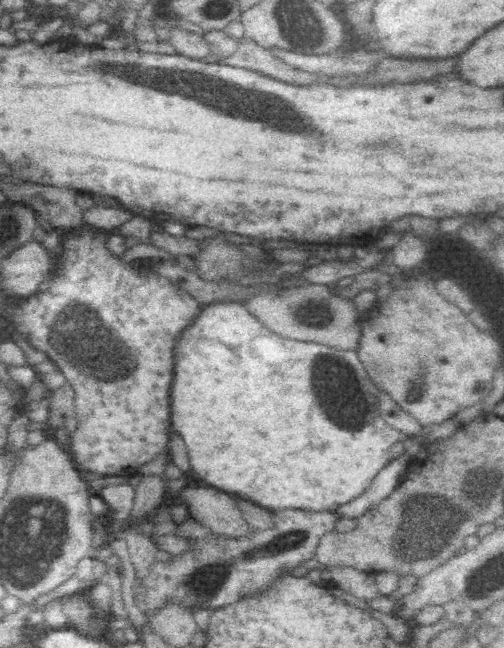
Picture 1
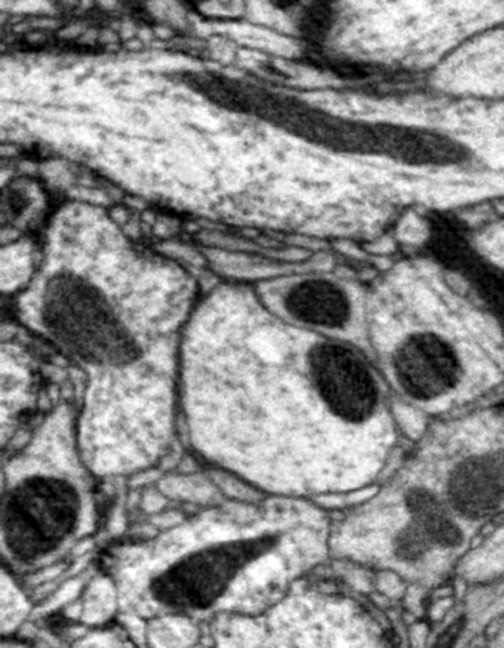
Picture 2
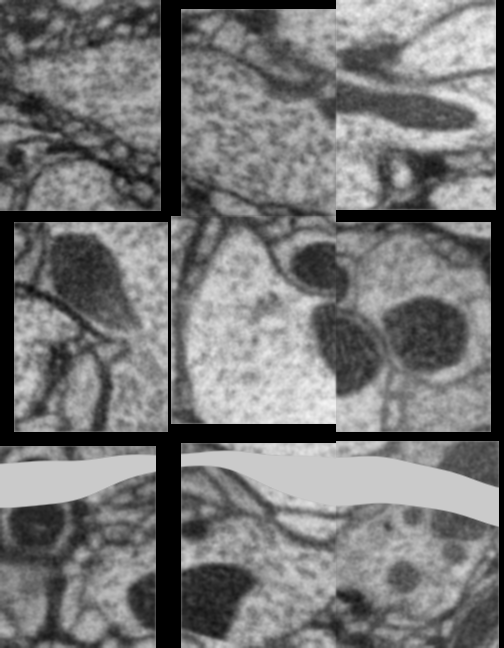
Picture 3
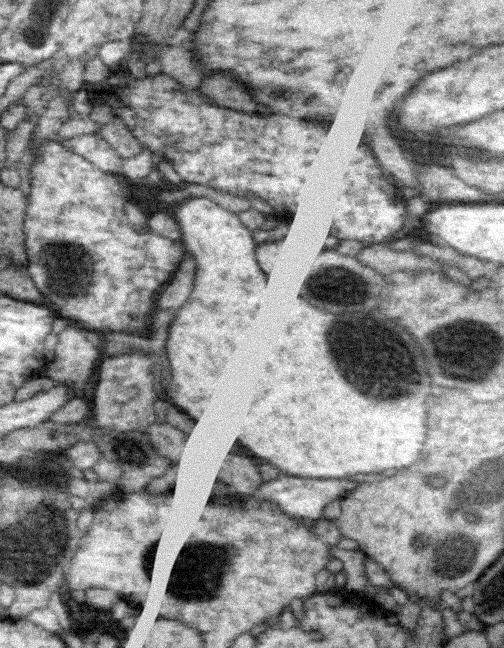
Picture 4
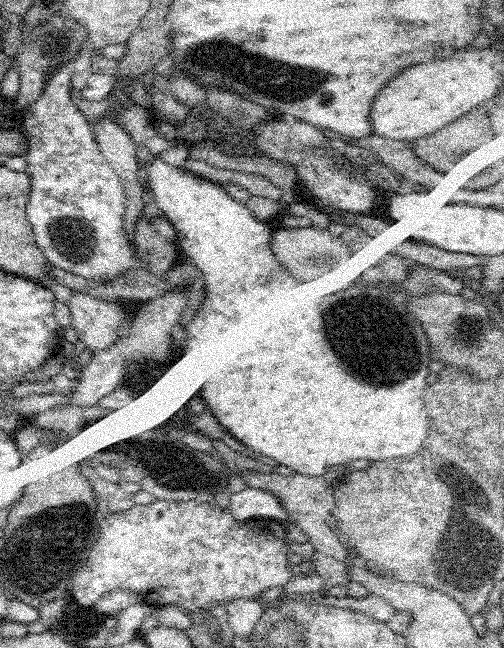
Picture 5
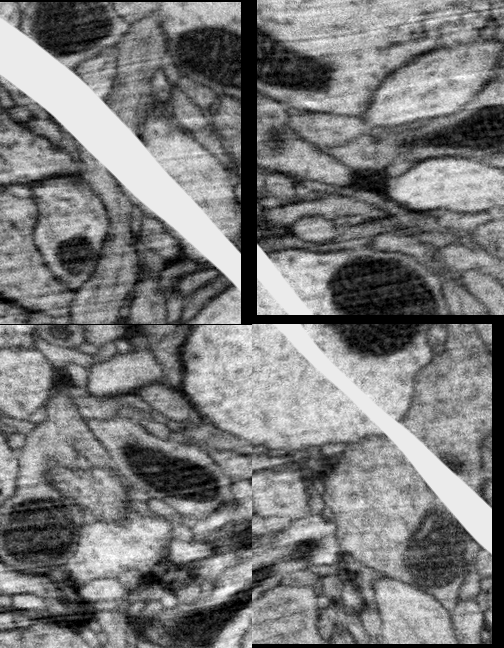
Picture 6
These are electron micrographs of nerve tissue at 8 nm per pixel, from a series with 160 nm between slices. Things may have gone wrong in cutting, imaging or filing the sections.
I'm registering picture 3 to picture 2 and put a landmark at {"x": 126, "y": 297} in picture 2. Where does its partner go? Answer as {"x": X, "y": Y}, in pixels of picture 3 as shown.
{"x": 136, "y": 277}

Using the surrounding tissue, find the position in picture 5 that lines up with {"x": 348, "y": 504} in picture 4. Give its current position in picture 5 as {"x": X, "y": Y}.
{"x": 335, "y": 505}

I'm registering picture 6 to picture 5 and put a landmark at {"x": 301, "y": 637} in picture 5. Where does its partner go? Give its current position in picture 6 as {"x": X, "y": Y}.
{"x": 286, "y": 636}

